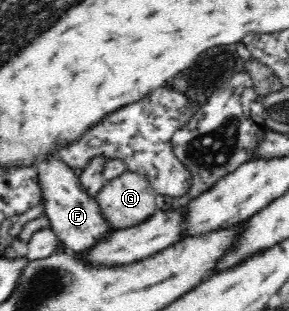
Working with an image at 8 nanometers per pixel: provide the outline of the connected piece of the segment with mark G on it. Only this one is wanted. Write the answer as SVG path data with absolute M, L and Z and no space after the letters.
M126 171L124 174L109 180L97 195L99 210L109 222L112 229L123 229L136 226L145 221L152 213L157 211L156 192L152 190L148 179Z

